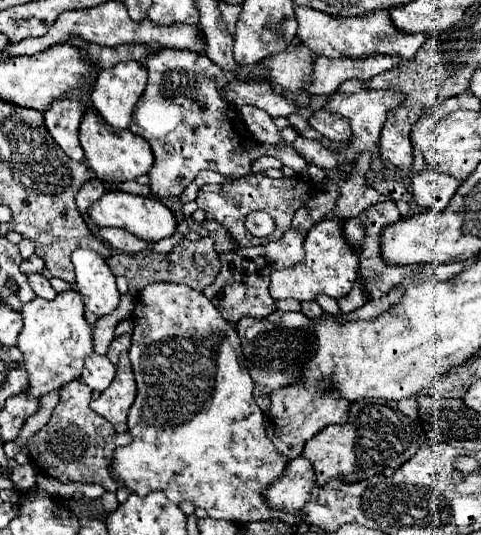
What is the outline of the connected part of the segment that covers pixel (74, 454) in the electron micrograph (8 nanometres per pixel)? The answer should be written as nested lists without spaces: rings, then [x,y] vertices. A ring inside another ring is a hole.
[[[70,381],[60,389],[60,401],[54,407],[48,423],[28,441],[28,451],[32,463],[48,477],[54,477],[62,483],[82,481],[82,483],[100,483],[108,491],[116,491],[108,467],[112,463],[114,451],[128,445],[132,439],[128,433],[116,433],[114,427],[100,415],[90,409],[92,389],[82,381]]]

